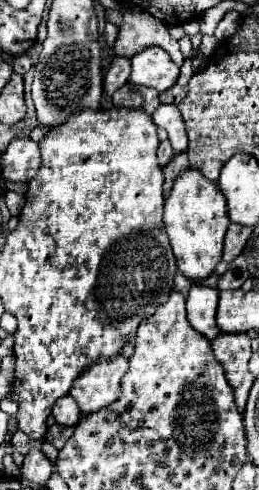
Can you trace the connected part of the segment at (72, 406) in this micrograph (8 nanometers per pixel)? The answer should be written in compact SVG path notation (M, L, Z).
M63 396L61 400L57 400L57 404L53 406L53 416L57 420L57 424L63 426L75 426L81 418L81 410L77 406L77 402L73 402L71 396Z

